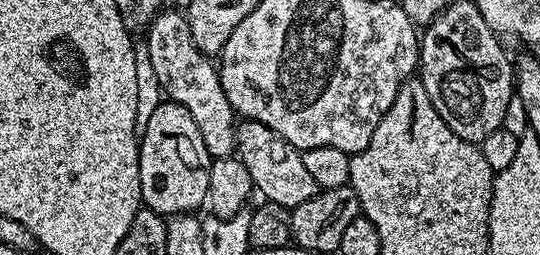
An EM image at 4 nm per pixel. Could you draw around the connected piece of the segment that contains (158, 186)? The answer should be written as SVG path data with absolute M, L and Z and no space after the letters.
M168 99L162 100L151 119L147 119L147 127L140 130L139 148L139 183L144 208L172 215L191 213L206 204L211 158L187 107Z

